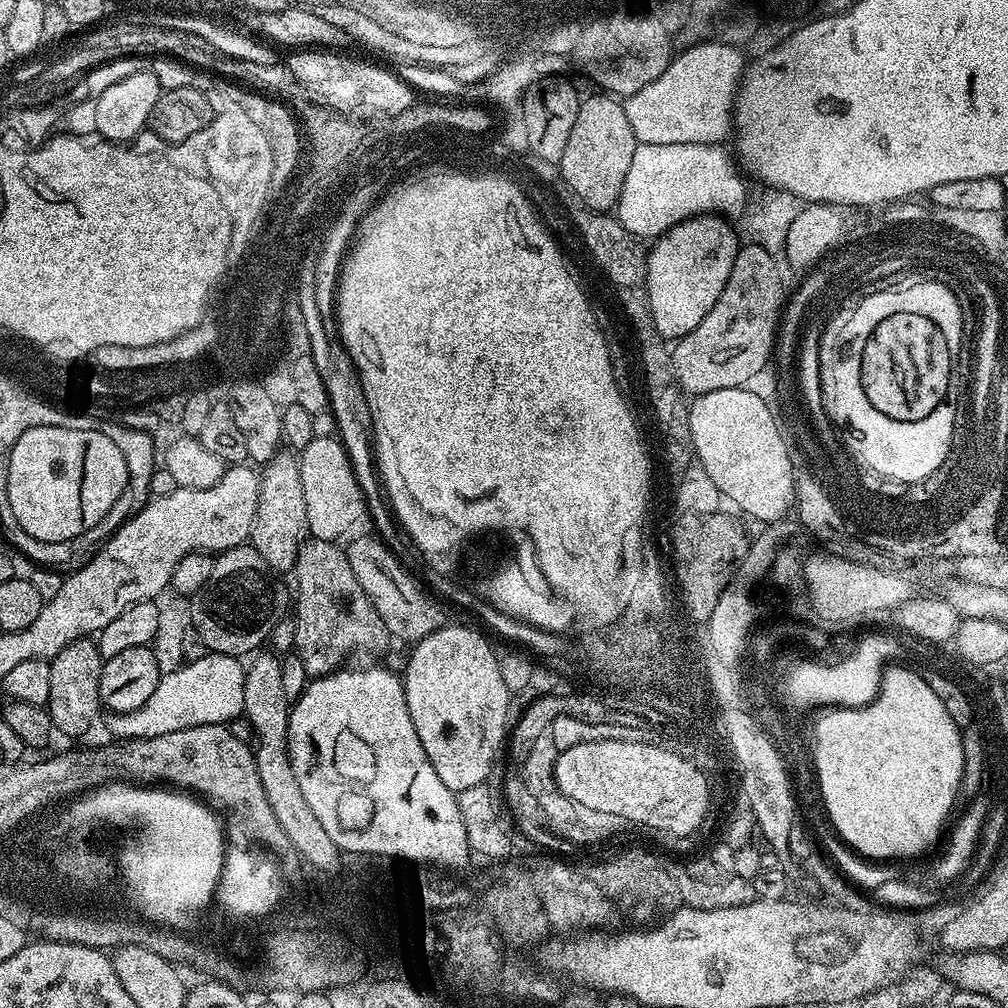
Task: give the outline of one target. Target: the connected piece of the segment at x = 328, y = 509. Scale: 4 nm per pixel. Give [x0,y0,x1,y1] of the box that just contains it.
[298,436,366,541]

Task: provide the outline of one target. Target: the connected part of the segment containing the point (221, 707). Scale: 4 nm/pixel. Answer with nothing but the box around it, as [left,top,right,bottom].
[103,652,245,741]

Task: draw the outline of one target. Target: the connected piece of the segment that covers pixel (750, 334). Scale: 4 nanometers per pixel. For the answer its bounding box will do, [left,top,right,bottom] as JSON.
[670,243,784,397]

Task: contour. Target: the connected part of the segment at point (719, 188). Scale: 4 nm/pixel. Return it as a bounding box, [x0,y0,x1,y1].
[614,144,750,242]

